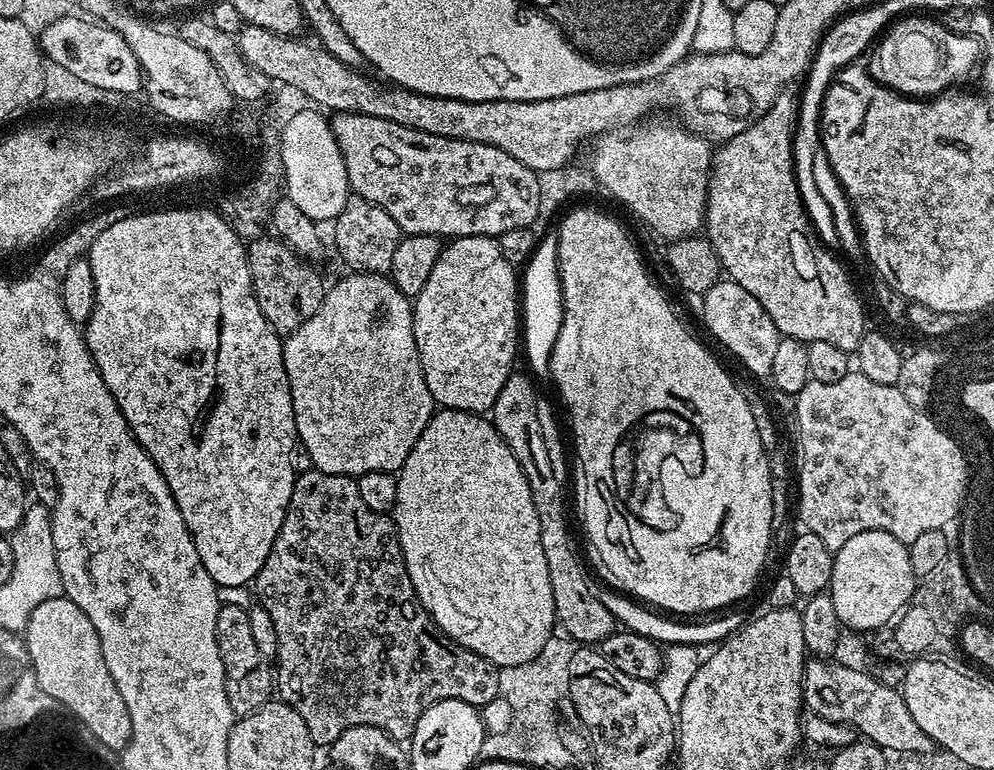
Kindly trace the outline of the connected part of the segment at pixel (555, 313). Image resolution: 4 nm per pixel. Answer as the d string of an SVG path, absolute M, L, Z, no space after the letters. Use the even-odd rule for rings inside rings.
M550 230L537 241L534 254L523 267L520 280L520 313L522 323L522 350L535 376L551 373L549 360L553 354L558 331L562 326L564 299L561 294L560 268L557 265L557 231Z

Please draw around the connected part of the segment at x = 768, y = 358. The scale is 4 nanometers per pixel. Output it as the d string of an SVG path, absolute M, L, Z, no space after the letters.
M722 278L708 292L703 293L704 324L708 332L728 352L733 352L744 363L748 372L756 376L771 377L778 342L782 339L779 330L770 322L770 314L762 310L758 298L738 286L738 282Z

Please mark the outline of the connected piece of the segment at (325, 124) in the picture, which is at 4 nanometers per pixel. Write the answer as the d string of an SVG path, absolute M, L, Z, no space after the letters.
M315 107L294 113L282 130L281 150L284 167L283 187L286 198L317 222L334 222L342 214L346 199L346 177L338 142L330 131L330 120Z

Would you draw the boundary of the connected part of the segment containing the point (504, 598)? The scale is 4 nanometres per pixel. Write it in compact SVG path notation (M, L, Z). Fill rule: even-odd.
M440 408L433 411L426 430L422 430L418 442L414 442L414 450L410 450L396 481L398 482L398 502L394 509L396 533L400 539L406 570L410 574L410 582L416 591L416 598L432 615L433 622L455 644L466 646L466 650L486 658L499 669L512 666L522 667L531 662L546 646L547 640L554 635L554 625L557 623L554 590L550 590L550 569L546 567L546 553L542 550L542 530L538 522L538 510L534 506L534 494L530 490L530 482L518 458L514 458L510 446L502 438L502 434L498 434L491 419L484 414L463 412L453 408Z

